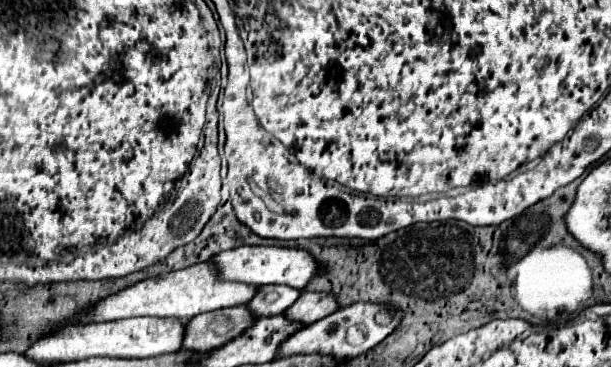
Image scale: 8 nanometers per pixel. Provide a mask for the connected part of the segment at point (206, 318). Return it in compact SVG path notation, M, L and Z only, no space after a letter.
M235 306L235 308L221 308L215 312L205 312L189 320L187 332L185 332L185 350L217 350L219 346L225 346L239 334L243 334L247 328L253 326L255 314L247 310L247 306Z

